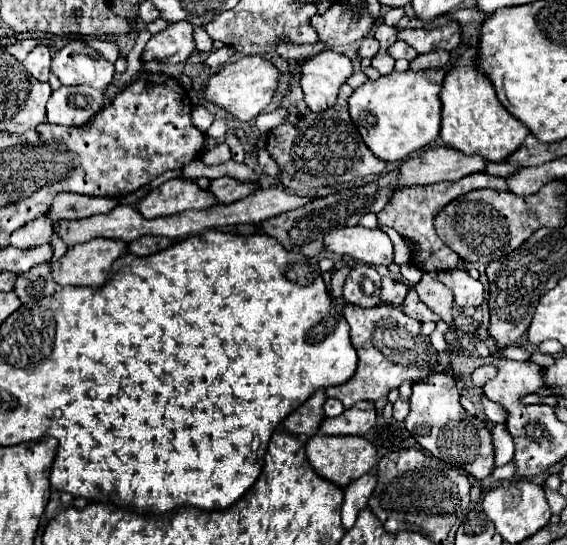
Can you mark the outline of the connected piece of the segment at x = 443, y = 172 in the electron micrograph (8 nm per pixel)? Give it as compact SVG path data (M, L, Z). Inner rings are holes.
M446 146L426 148L420 156L410 156L398 166L394 188L434 184L442 180L460 180L468 174L482 172L486 164L488 162L480 156L464 156L462 152Z

